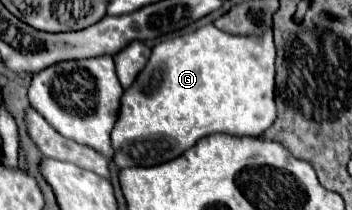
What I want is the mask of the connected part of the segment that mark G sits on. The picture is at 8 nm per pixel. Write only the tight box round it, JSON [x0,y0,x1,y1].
[111,24,277,170]

